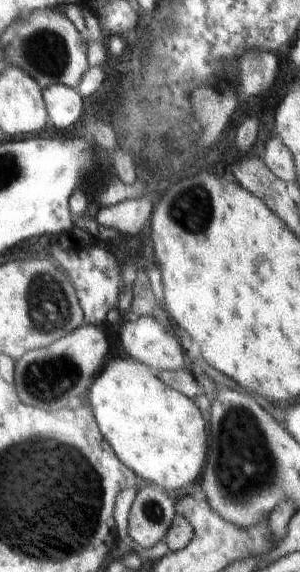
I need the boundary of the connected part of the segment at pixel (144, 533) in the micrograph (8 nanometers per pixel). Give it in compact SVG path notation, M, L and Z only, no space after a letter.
M140 484L128 515L127 534L137 546L149 549L164 538L176 515L175 501L161 486Z

